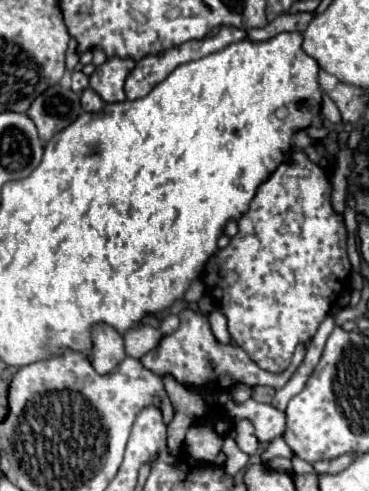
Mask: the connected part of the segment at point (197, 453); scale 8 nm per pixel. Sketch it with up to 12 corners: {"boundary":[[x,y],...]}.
{"boundary":[[192,425],[184,447],[192,459],[214,463],[222,449],[220,435]]}

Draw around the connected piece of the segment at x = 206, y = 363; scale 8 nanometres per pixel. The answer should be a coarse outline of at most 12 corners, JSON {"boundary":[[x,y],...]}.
{"boundary":[[204,315],[140,361],[184,385],[230,389],[288,383],[304,359],[296,347],[282,373],[260,369],[238,345],[220,345]]}

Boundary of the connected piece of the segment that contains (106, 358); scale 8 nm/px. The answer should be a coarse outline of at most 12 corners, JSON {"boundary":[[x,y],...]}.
{"boundary":[[108,325],[92,331],[94,361],[100,375],[124,359],[124,339]]}

